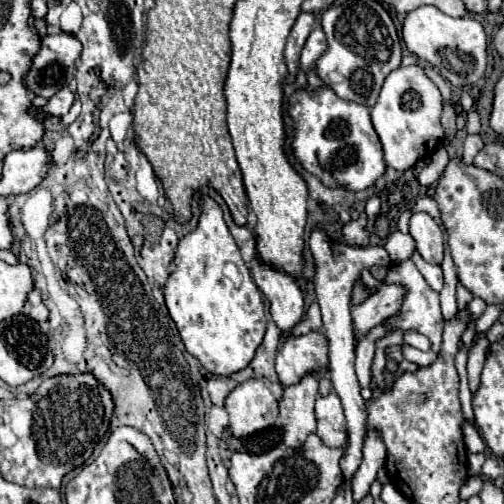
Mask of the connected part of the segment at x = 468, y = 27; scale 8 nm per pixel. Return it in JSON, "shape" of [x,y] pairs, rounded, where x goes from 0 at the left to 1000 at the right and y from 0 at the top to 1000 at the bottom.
{"shape":[[[835,12],[808,28],[800,48],[800,83],[827,115],[851,123],[903,175],[946,167],[966,139],[966,71],[958,52],[935,36],[895,36],[863,12]]]}

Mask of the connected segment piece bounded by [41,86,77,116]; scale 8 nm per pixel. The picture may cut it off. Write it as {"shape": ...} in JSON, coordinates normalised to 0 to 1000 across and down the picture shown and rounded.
{"shape":[[[121,175],[109,190],[101,190],[101,198],[93,202],[93,210],[85,210],[81,218],[93,226],[101,226],[101,230],[129,230],[137,218],[141,218],[141,210],[149,206],[149,183],[141,179],[141,175]]]}

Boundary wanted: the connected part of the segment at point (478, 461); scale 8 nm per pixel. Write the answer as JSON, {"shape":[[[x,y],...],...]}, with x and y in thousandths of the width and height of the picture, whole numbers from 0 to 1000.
{"shape":[[[931,901],[931,909],[927,909],[927,921],[931,921],[931,940],[950,944],[954,925],[962,921],[962,913],[966,913],[966,905],[962,905],[962,901]]]}

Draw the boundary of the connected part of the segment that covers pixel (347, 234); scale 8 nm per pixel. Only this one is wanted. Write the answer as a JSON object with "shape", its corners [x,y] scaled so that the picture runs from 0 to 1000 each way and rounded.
{"shape":[[[716,421],[716,429],[708,437],[696,437],[692,444],[685,444],[681,472],[685,472],[688,484],[696,484],[696,488],[724,488],[732,480],[732,468],[724,460],[724,440],[728,440],[728,429]]]}

